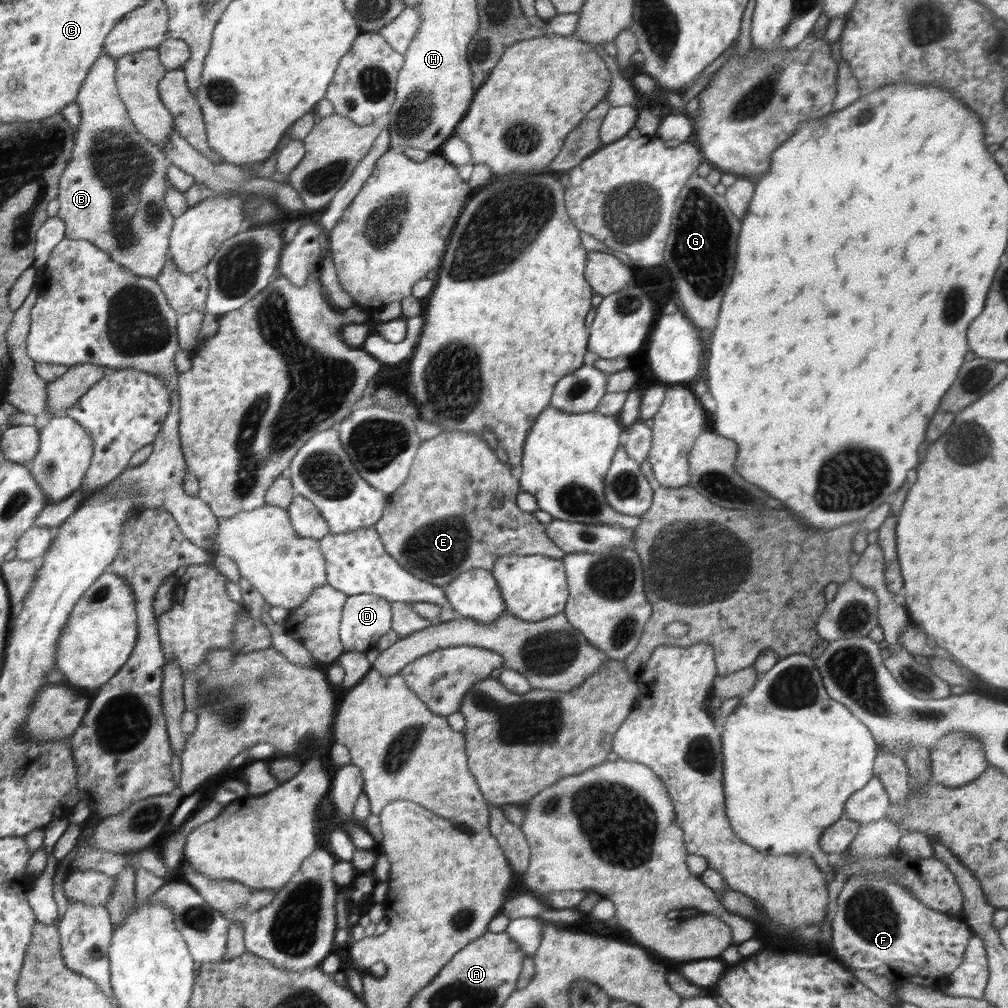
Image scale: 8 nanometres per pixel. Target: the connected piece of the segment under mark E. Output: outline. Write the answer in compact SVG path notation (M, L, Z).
M444 432L421 442L406 480L388 496L383 516L373 526L385 551L401 568L420 580L444 588L460 573L476 569L491 571L495 560L501 556L543 554L564 558L565 552L546 534L548 524L540 523L532 513L518 508L519 480L512 477L511 467L497 457L486 440L468 432Z

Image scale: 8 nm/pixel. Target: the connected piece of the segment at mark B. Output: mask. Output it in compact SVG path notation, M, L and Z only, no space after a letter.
M105 52L89 70L85 85L76 98L80 120L75 130L76 140L64 176L60 178L59 216L66 225L65 237L87 240L106 251L114 262L125 266L138 276L155 279L166 262L168 236L171 236L174 214L164 204L166 186L166 156L146 135L139 133L132 116L117 90L117 63Z

